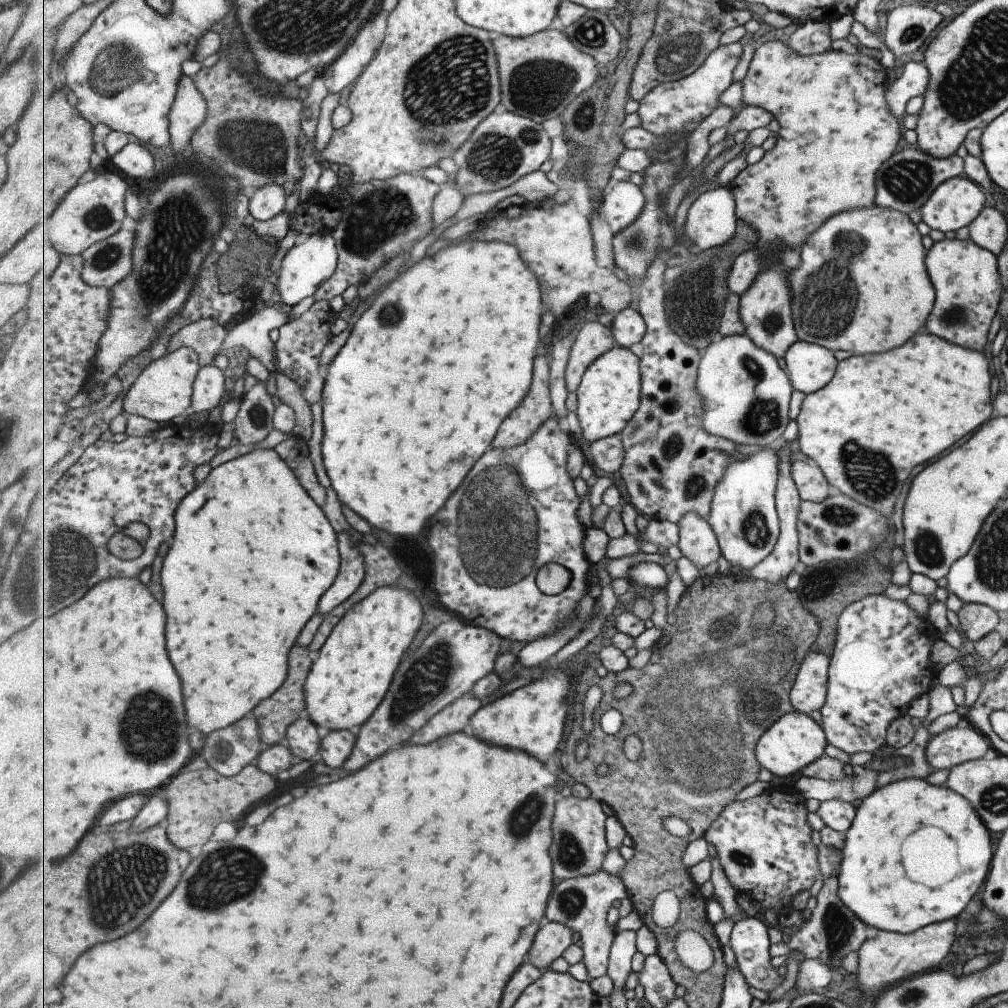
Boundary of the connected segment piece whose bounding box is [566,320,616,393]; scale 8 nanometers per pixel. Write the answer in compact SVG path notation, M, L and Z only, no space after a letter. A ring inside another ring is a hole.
M600 320L586 321L577 335L570 352L566 370L566 383L569 393L575 393L591 366L600 356L615 346L612 327L605 326Z

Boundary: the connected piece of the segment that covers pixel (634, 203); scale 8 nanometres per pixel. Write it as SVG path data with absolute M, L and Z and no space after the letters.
M615 182L604 193L602 213L616 235L637 220L646 205L641 187L633 182Z

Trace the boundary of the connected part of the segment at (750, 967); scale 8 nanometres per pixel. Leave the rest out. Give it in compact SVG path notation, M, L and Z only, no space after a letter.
M747 917L735 922L729 942L737 966L750 986L768 993L773 992L783 982L776 967L771 966L770 928L759 918Z

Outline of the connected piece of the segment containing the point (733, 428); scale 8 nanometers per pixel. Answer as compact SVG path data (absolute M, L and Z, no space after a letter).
M748 334L723 337L719 342L711 343L702 353L698 391L705 402L706 414L702 425L708 433L722 436L737 444L765 447L779 444L789 424L789 404L794 386L788 372L781 368L778 356L757 346Z

